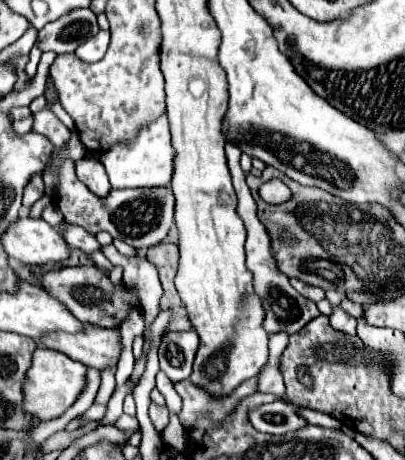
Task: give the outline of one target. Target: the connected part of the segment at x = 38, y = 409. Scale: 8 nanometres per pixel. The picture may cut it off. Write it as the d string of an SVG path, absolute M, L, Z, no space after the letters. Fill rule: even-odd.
M37 347L23 383L23 413L35 417L37 423L59 417L65 409L69 409L75 403L75 399L83 391L85 371L87 367L83 363L69 359L59 351Z

